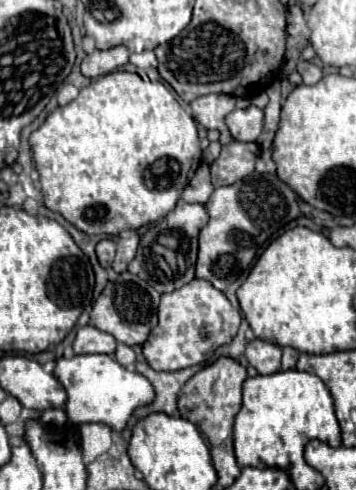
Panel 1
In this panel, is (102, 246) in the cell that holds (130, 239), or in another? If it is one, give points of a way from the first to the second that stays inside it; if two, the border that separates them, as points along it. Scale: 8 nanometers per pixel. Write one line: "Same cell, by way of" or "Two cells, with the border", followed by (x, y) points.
Two cells, with the border (111, 271), (112, 264), (116, 255), (116, 242), (114, 239)

